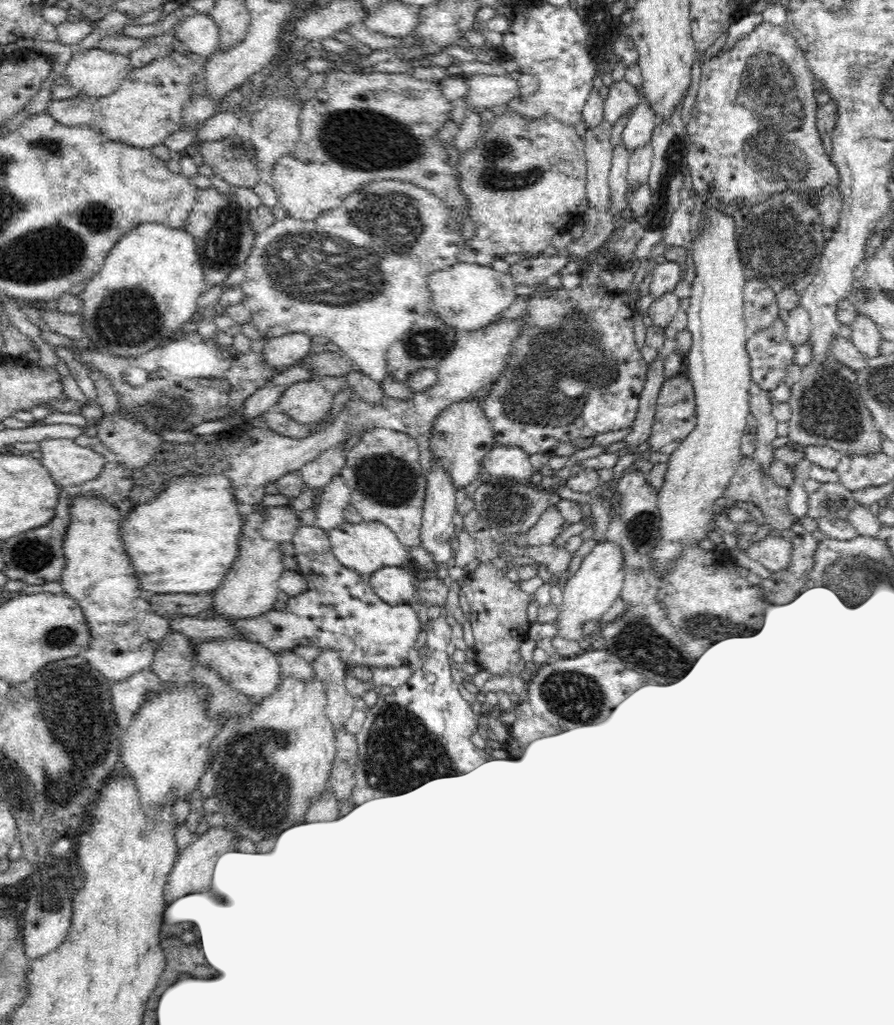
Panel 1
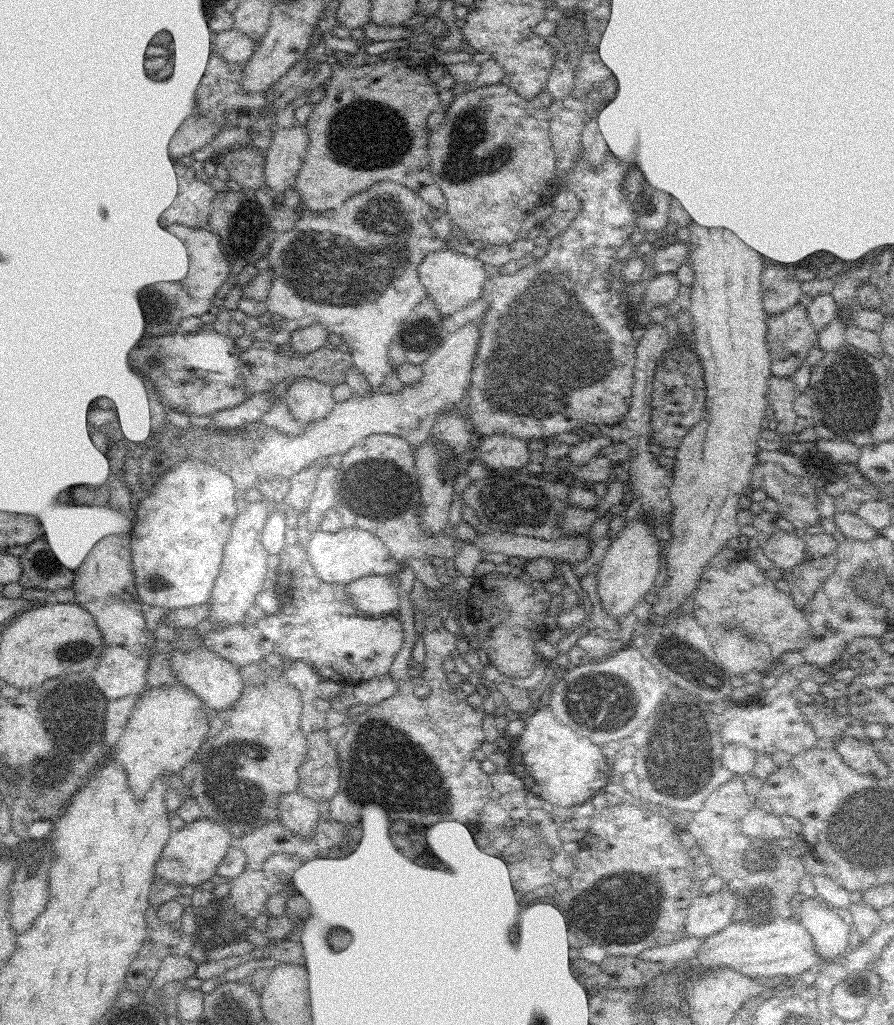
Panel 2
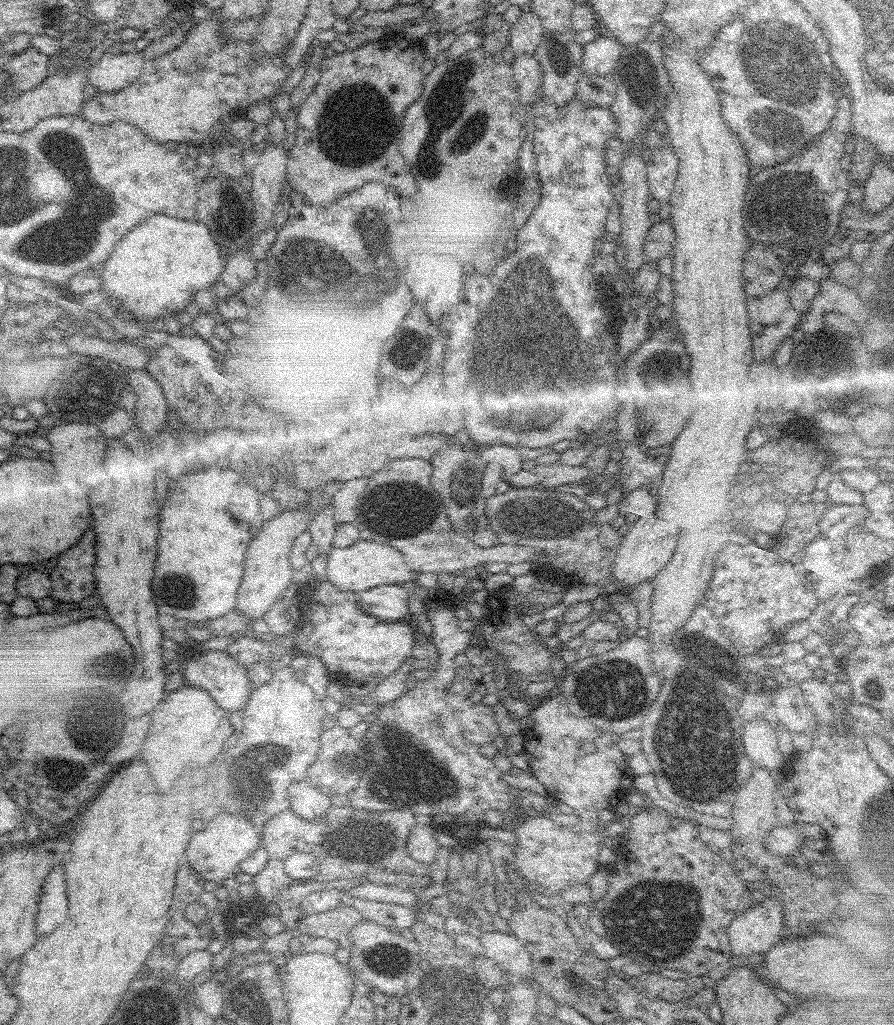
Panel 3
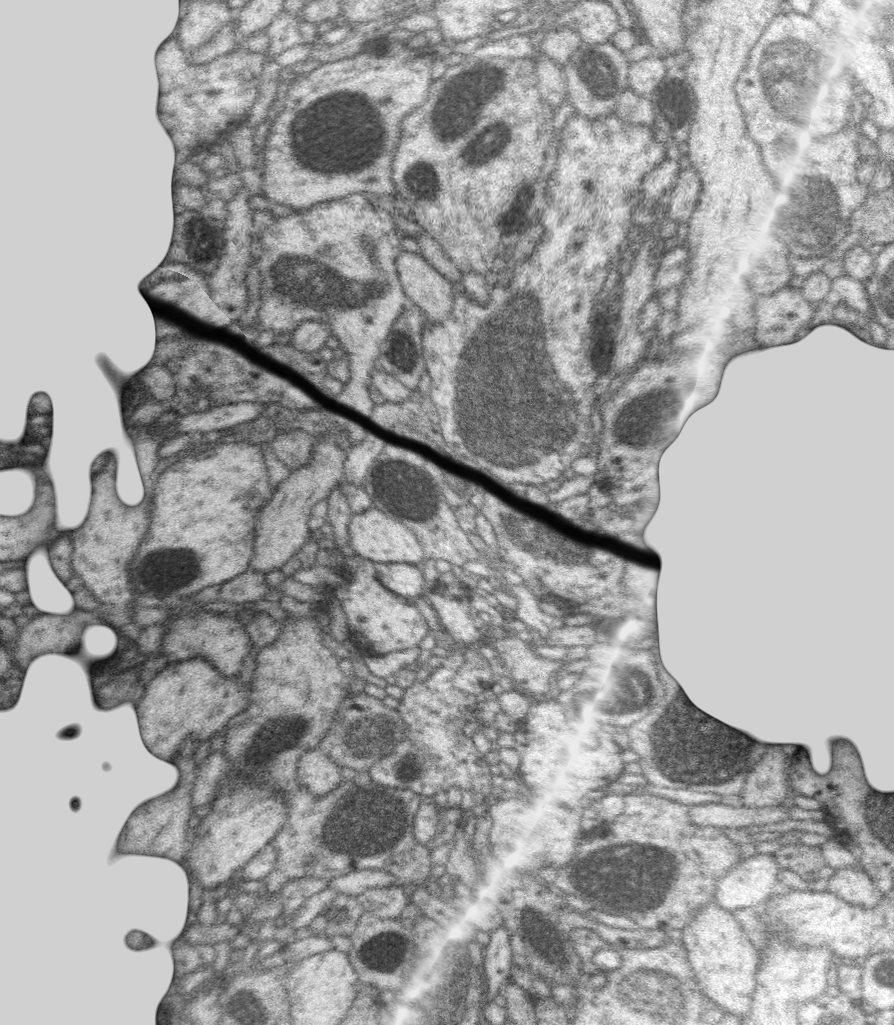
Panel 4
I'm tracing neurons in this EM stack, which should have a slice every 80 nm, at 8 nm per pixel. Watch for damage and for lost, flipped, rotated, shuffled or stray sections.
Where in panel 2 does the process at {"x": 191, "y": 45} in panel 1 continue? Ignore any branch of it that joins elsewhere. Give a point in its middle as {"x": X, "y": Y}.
{"x": 231, "y": 46}

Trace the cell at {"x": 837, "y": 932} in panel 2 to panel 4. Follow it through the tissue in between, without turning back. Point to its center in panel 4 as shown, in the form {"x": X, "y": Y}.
{"x": 852, "y": 885}

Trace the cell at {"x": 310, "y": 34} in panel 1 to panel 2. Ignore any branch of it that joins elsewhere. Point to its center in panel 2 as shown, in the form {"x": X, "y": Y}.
{"x": 355, "y": 12}

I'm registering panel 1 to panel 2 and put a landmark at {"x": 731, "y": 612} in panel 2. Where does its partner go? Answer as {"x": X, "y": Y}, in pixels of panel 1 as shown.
{"x": 707, "y": 610}

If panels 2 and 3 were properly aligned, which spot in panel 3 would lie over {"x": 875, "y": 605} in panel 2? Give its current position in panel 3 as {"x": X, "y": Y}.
{"x": 856, "y": 567}

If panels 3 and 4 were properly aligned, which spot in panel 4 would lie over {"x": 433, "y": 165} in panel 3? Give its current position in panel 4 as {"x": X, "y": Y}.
{"x": 435, "y": 180}

